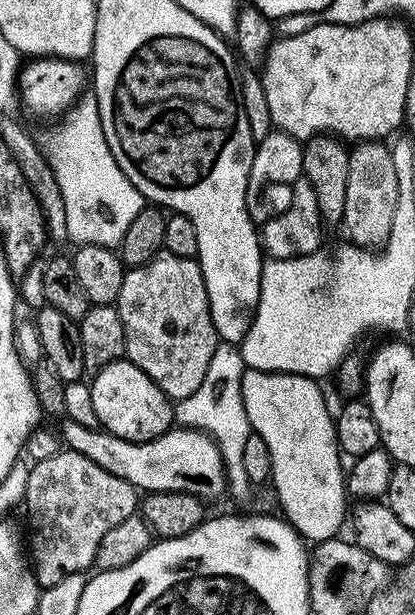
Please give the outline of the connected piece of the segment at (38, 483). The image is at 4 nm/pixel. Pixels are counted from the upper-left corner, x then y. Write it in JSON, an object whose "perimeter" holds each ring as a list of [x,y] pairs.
{"perimeter":[[[61,450],[53,454],[53,458],[45,458],[45,462],[32,463],[30,470],[29,486],[25,486],[23,499],[25,509],[27,508],[29,559],[35,570],[35,580],[40,589],[44,589],[61,582],[61,578],[66,578],[68,574],[87,572],[94,565],[101,538],[105,538],[113,526],[125,522],[125,518],[136,515],[137,492],[121,478],[109,474],[109,470],[101,470],[97,462],[85,458],[80,452]]]}

